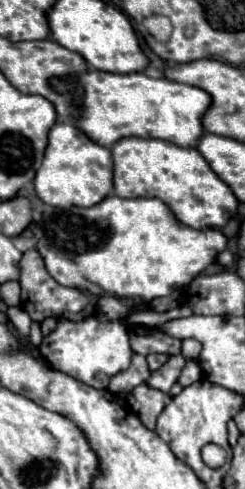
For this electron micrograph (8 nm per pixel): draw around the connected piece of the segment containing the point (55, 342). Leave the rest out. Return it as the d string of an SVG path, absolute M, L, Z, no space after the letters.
M87 317L85 321L59 321L57 329L43 337L39 355L53 367L73 379L79 379L95 389L107 389L109 379L131 365L131 347L127 337L127 327L123 321L101 323L97 317Z

